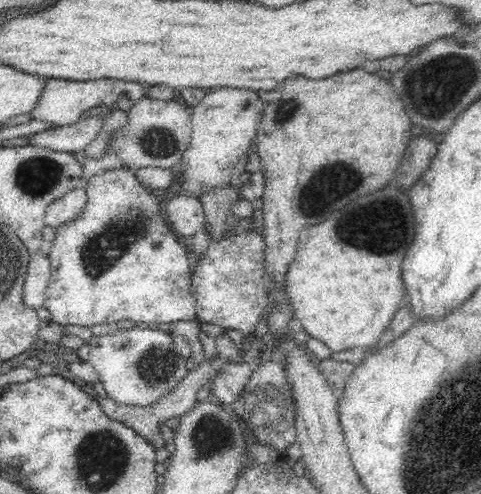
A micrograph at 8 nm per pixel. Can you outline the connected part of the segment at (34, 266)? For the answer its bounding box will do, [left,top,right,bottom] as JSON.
[23,250,51,310]

